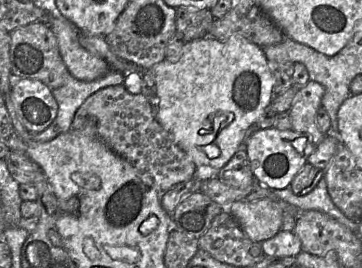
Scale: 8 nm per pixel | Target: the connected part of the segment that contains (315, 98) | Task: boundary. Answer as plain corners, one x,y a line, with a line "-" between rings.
310,80
300,88
289,111
292,130
304,134
315,146
326,135
319,130
316,123
316,115
324,93
323,85

